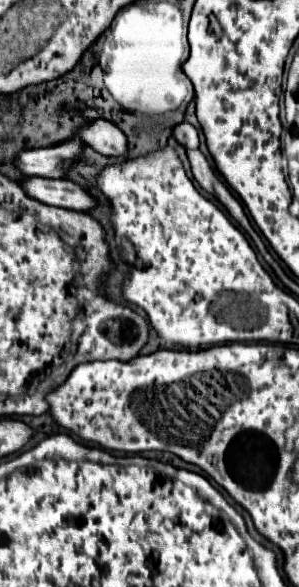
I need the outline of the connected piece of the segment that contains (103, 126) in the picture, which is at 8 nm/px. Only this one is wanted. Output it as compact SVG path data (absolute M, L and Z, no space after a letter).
M95 119L89 125L81 125L77 137L107 157L117 157L127 151L127 137L123 131L105 119Z

